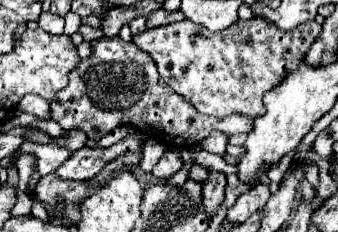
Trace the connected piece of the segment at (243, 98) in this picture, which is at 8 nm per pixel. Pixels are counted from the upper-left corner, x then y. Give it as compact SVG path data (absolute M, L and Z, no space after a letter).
M256 16L250 20L236 20L222 32L210 32L192 20L182 20L170 26L144 30L132 36L132 42L156 62L162 80L198 112L216 118L244 114L254 120L264 114L264 92L280 84L288 70L298 66L320 30L322 26L312 20L286 32L274 22Z

